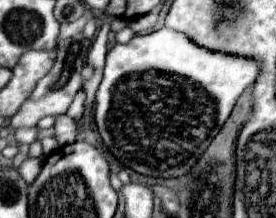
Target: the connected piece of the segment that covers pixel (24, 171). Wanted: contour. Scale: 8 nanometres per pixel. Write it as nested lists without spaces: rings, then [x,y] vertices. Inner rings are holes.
[[[27,159],[27,161],[19,167],[19,173],[21,173],[21,177],[23,177],[27,183],[33,183],[33,179],[37,179],[37,175],[39,175],[39,171],[41,171],[41,165],[43,165],[41,159]]]

